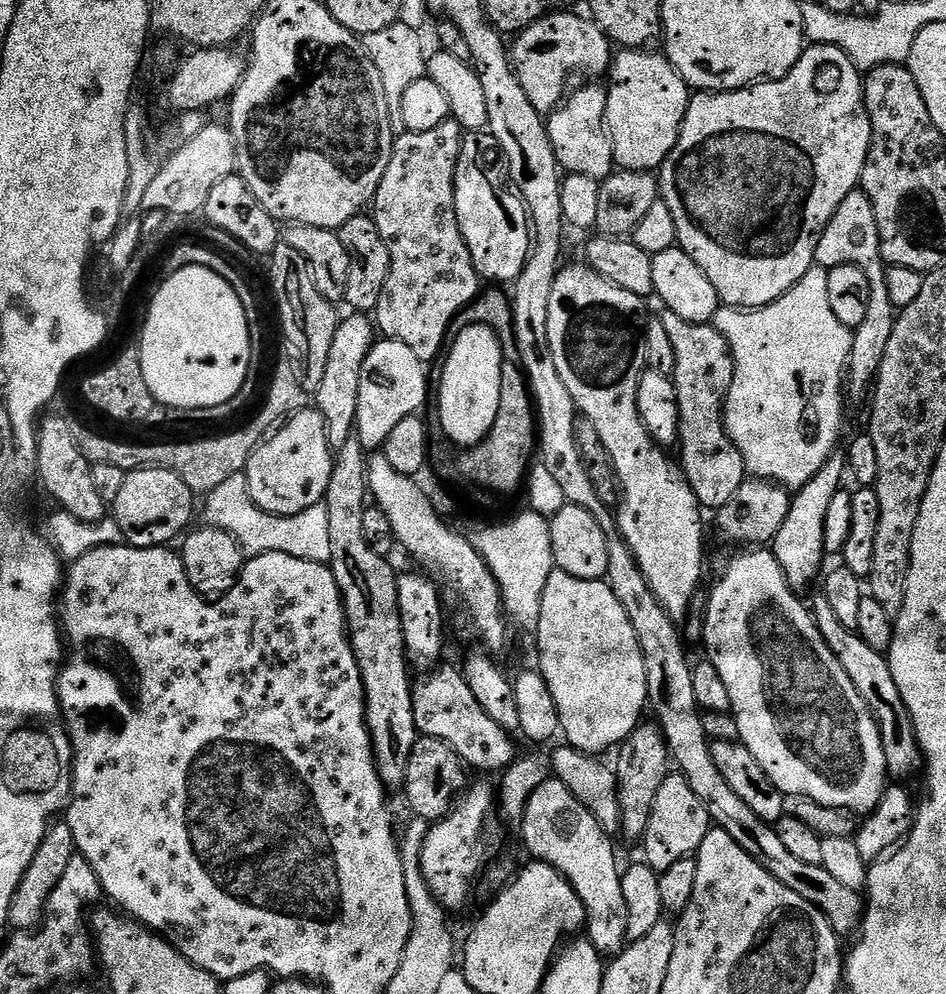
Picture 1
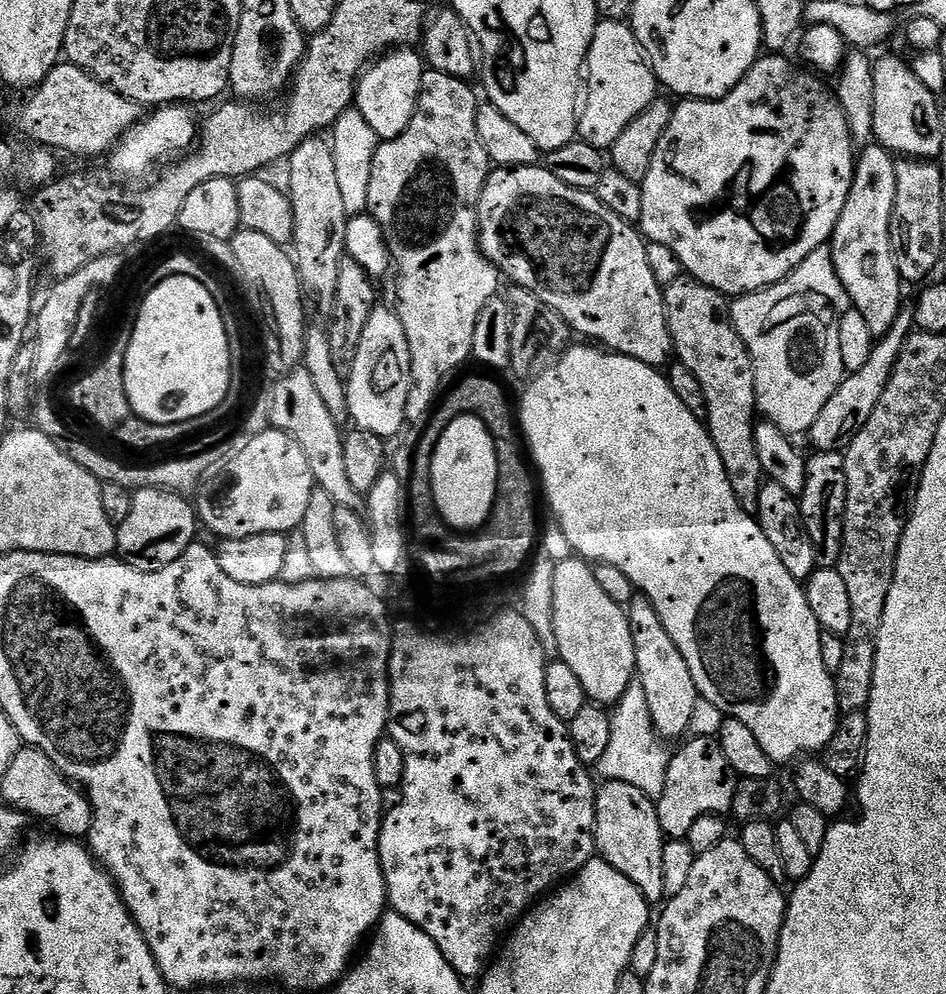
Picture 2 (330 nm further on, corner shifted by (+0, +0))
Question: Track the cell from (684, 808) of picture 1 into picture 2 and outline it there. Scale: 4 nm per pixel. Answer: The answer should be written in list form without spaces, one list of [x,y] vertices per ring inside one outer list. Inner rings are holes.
[[[696,736],[689,744],[682,745],[677,752],[675,749],[671,753],[668,769],[666,770],[666,786],[656,800],[658,822],[662,826],[665,837],[668,840],[685,839],[690,826],[694,826],[694,822],[698,822],[698,818],[703,816],[724,816],[731,813],[737,783],[738,777],[733,772],[730,762],[726,762],[726,754],[722,754],[719,739],[712,737],[711,740],[708,736]]]

